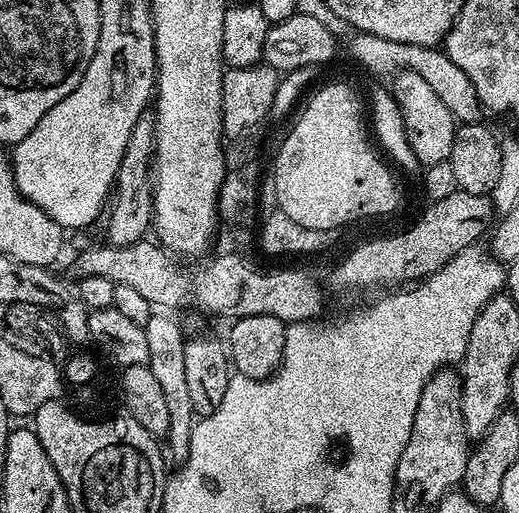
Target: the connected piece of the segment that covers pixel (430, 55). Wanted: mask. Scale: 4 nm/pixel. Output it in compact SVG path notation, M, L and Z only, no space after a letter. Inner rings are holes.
M366 32L354 35L348 44L350 54L367 71L378 72L378 77L385 78L383 76L388 77L390 74L399 72L419 74L419 78L425 79L427 86L431 86L431 90L439 94L443 106L451 110L454 121L461 124L475 124L482 119L481 99L475 94L475 86L471 86L471 80L467 78L467 74L463 74L463 70L459 70L459 66L455 66L455 62L451 62L447 53L440 47L428 48L403 42L391 42L387 38L379 38Z

